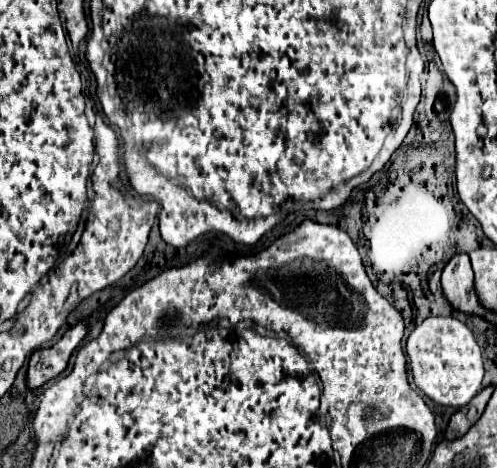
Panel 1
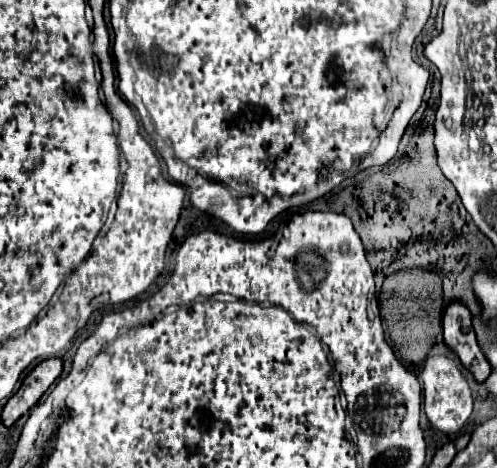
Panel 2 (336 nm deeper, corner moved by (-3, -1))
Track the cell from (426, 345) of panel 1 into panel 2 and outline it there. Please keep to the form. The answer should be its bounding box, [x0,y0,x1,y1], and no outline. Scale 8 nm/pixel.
[421,354,473,434]

